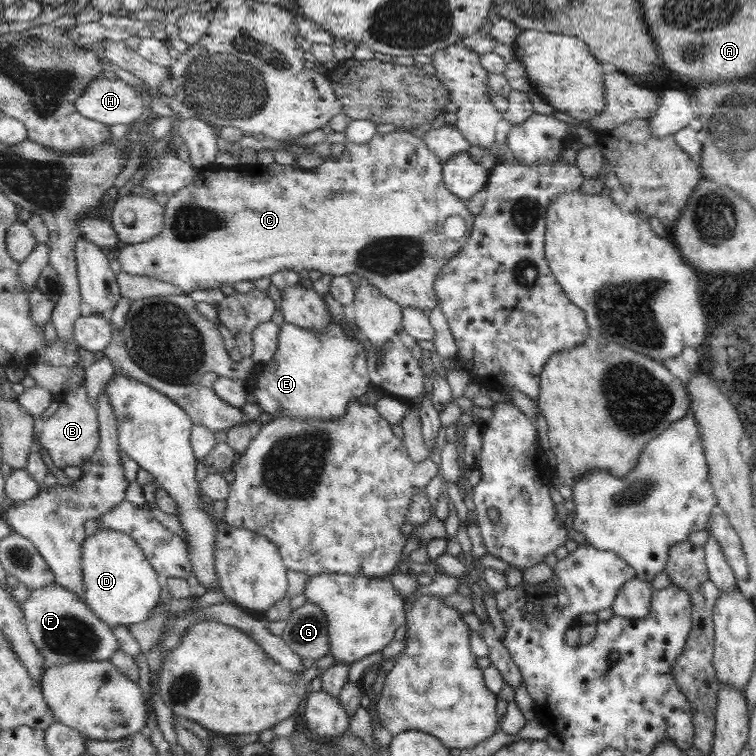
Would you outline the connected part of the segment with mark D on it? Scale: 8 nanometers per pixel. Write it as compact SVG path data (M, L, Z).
M99 528L83 544L85 603L112 628L145 622L159 608L163 594L162 577L142 548L131 535L103 528Z

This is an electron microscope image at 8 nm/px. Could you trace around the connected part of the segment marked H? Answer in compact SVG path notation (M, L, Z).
M103 76L91 82L76 103L78 111L102 124L134 124L148 110L148 99L121 79Z

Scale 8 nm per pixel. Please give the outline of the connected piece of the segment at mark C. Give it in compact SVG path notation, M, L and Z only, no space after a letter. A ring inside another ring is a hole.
M397 129L389 134L377 134L368 143L357 143L347 141L345 149L337 158L326 158L320 167L314 169L304 169L297 162L292 165L279 166L277 163L267 165L267 174L257 174L257 170L251 170L251 180L249 180L249 170L207 170L199 168L199 174L189 187L182 188L181 191L168 195L168 201L165 205L165 228L156 238L147 242L137 244L127 244L120 249L118 262L122 271L135 276L147 276L168 282L171 285L184 290L185 294L193 290L209 290L209 288L221 288L223 283L228 285L237 284L241 280L259 280L259 278L272 278L277 272L283 270L293 270L297 273L301 270L319 271L322 274L333 275L333 277L344 275L358 275L369 284L375 285L383 294L390 297L391 300L398 302L403 307L415 307L418 309L434 309L440 303L438 293L436 292L436 280L442 268L446 266L447 261L458 255L458 252L466 246L469 240L476 215L474 215L467 206L466 201L461 200L450 188L447 188L444 180L443 162L430 149L425 140L417 138L412 132L404 132ZM449 216L460 216L464 219L466 232L460 238L447 240L443 226Z

